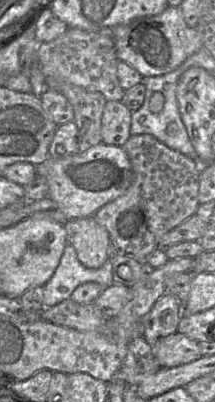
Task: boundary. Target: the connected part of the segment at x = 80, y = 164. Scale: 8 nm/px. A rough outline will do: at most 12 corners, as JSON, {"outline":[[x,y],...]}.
{"outline":[[100,143],[38,168],[68,220],[93,216],[133,179],[123,147]]}

